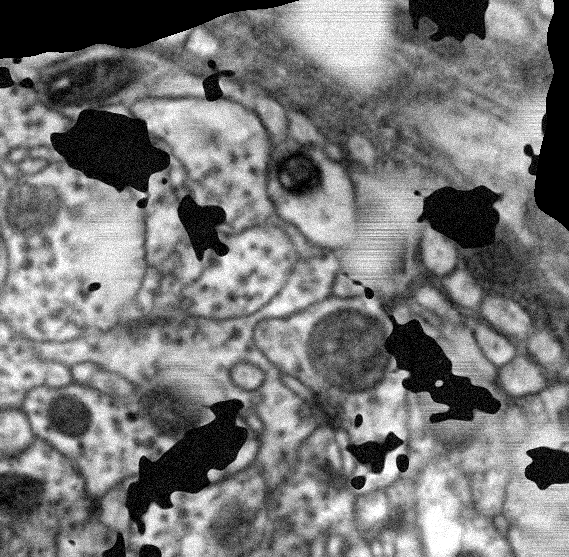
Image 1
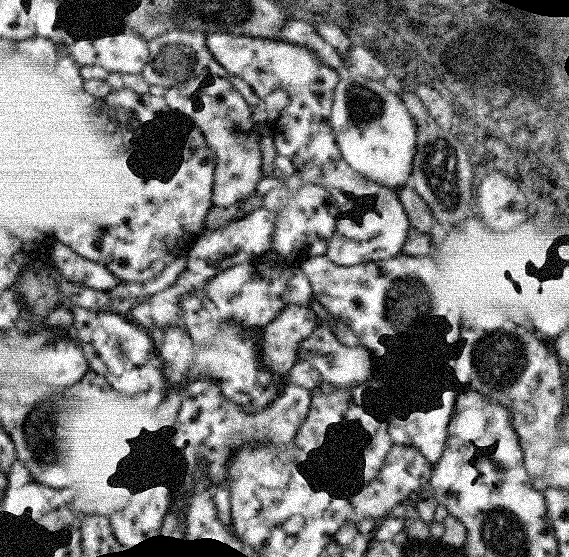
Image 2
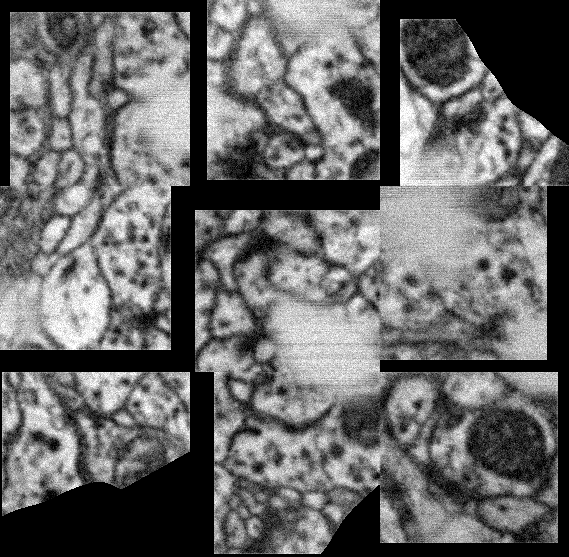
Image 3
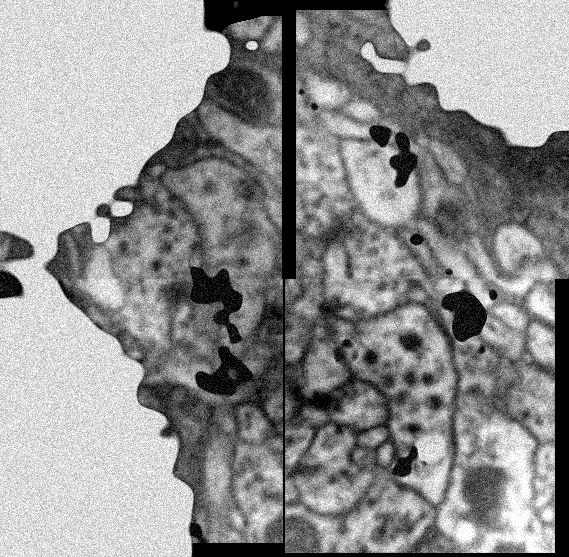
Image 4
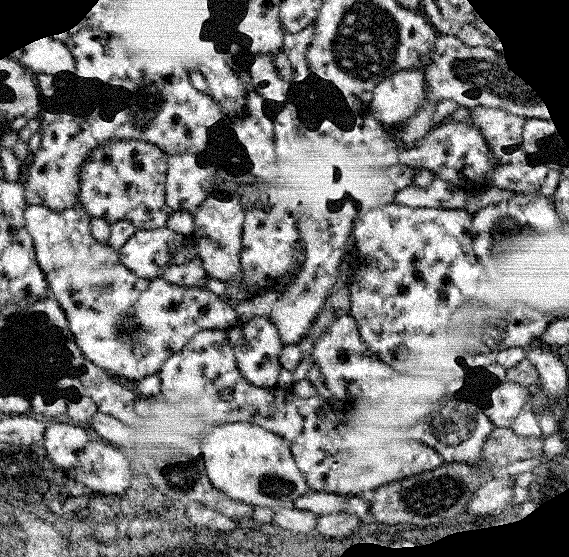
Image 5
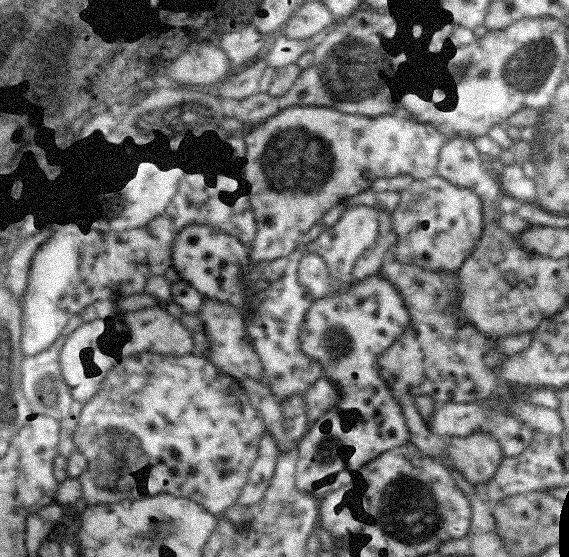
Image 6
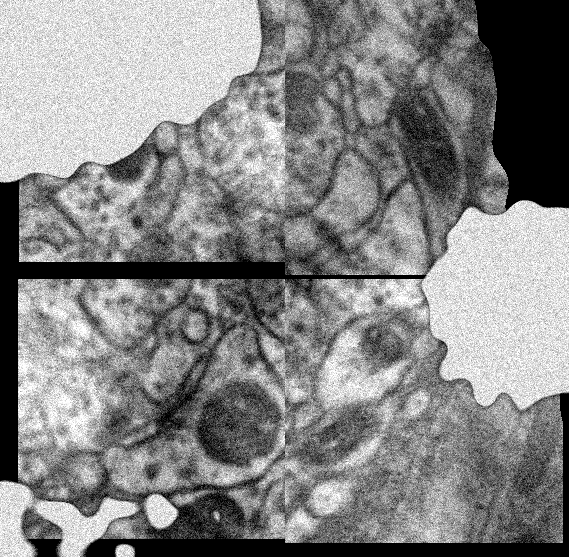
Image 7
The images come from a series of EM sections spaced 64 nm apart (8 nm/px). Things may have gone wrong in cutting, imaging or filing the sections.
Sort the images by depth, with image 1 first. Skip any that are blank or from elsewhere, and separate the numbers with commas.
1, 7, 6, 2, 5, 3, 4

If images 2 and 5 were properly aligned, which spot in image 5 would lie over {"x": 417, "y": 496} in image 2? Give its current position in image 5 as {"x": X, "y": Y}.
{"x": 25, "y": 170}

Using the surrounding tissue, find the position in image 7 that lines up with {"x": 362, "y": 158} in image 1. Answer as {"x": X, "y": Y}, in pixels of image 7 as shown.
{"x": 407, "y": 407}

